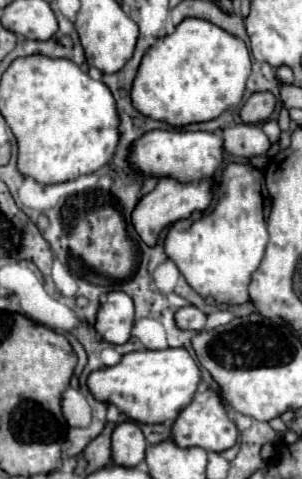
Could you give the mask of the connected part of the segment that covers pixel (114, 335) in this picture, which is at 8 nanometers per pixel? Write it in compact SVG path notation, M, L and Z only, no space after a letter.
M109 292L107 302L97 312L95 330L103 336L103 340L107 340L111 344L127 344L129 338L131 338L131 332L133 332L133 324L135 324L133 300L125 292Z

